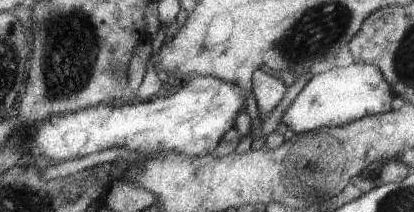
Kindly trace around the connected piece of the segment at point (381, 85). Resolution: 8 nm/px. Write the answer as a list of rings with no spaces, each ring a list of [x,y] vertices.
[[[347,64],[345,68],[333,68],[313,76],[301,92],[293,98],[281,116],[279,124],[285,124],[295,134],[305,134],[321,128],[349,126],[365,116],[387,114],[393,110],[395,92],[385,80],[381,68],[369,64]]]

